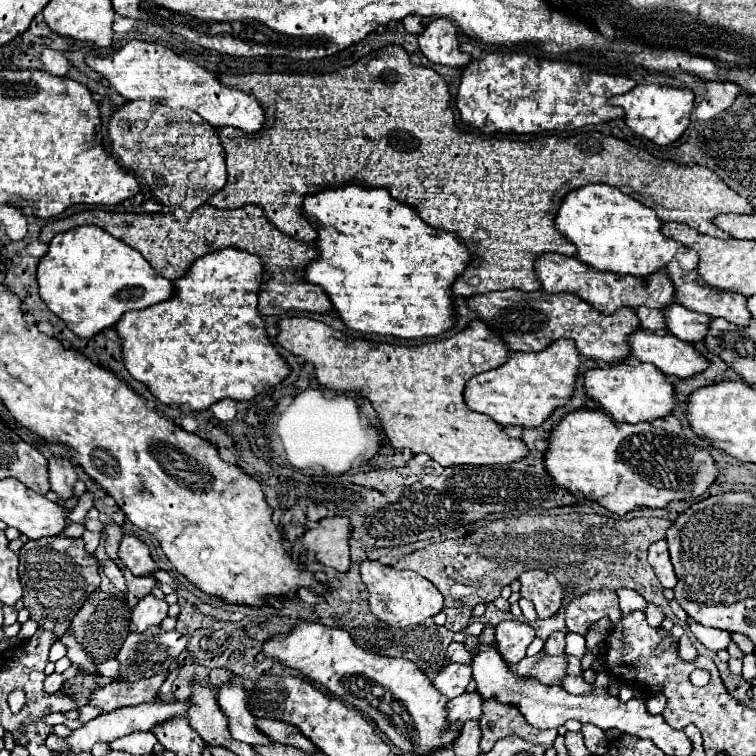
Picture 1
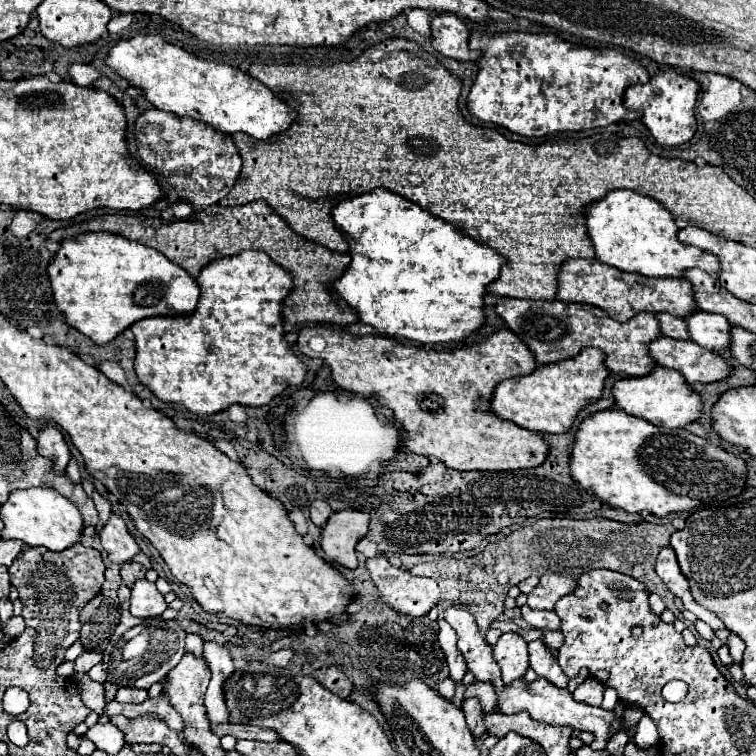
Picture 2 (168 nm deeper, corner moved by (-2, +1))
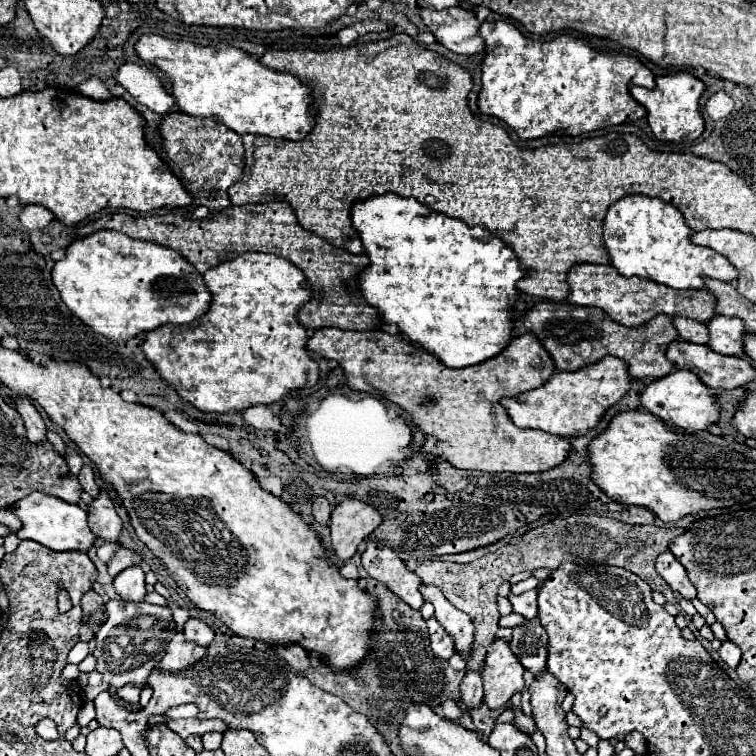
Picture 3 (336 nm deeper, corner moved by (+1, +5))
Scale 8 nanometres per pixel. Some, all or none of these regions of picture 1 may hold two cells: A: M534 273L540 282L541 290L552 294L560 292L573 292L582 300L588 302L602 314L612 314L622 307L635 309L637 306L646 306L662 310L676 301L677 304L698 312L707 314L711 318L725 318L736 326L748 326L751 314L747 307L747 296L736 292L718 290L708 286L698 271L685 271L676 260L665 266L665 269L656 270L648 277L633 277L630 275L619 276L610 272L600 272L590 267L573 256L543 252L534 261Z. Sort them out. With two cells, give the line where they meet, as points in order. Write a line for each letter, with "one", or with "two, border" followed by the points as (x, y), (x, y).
A: two, border (665, 268), (672, 282), (674, 300)

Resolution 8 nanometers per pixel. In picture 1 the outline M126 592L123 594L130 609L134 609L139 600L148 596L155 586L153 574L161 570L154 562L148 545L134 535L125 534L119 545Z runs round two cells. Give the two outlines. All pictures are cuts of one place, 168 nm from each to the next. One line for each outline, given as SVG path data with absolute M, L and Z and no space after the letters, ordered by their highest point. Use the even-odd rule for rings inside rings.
M125 534L122 537L118 555L134 576L153 576L161 570L154 562L148 545L134 535Z
M121 568L125 578L126 592L123 594L127 600L130 609L134 609L139 600L148 596L155 586L156 578L154 576L134 576L127 568Z

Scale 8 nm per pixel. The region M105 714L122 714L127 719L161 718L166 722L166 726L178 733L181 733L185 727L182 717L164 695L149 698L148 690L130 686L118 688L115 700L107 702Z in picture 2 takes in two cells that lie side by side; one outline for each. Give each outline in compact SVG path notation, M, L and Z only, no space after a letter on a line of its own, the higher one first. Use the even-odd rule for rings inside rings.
M127 686L118 688L115 701L124 704L131 704L131 703L140 704L146 701L146 699L148 698L149 698L148 690Z
M161 694L159 697L148 698L140 704L124 704L115 700L109 701L106 704L105 714L122 714L127 719L139 719L140 717L161 718L162 721L166 722L166 726L169 726L173 731L178 731L178 733L181 733L185 727L185 722L183 722L178 711Z

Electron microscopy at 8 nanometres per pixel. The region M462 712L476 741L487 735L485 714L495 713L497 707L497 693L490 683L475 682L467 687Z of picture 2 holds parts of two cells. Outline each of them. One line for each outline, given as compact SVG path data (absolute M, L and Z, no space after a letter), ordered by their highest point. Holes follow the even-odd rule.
M475 682L467 688L465 698L474 696L478 698L479 704L482 706L482 711L485 714L495 713L495 711L498 711L497 693L490 683Z
M475 696L464 698L461 709L474 739L476 741L482 740L487 735L487 729L485 713L482 711L481 704L479 704L479 699Z

